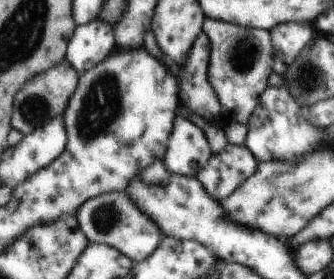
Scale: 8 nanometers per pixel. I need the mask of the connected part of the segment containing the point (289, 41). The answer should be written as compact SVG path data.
M282 23L274 27L270 33L272 33L273 71L282 76L314 37L314 33L308 23Z

